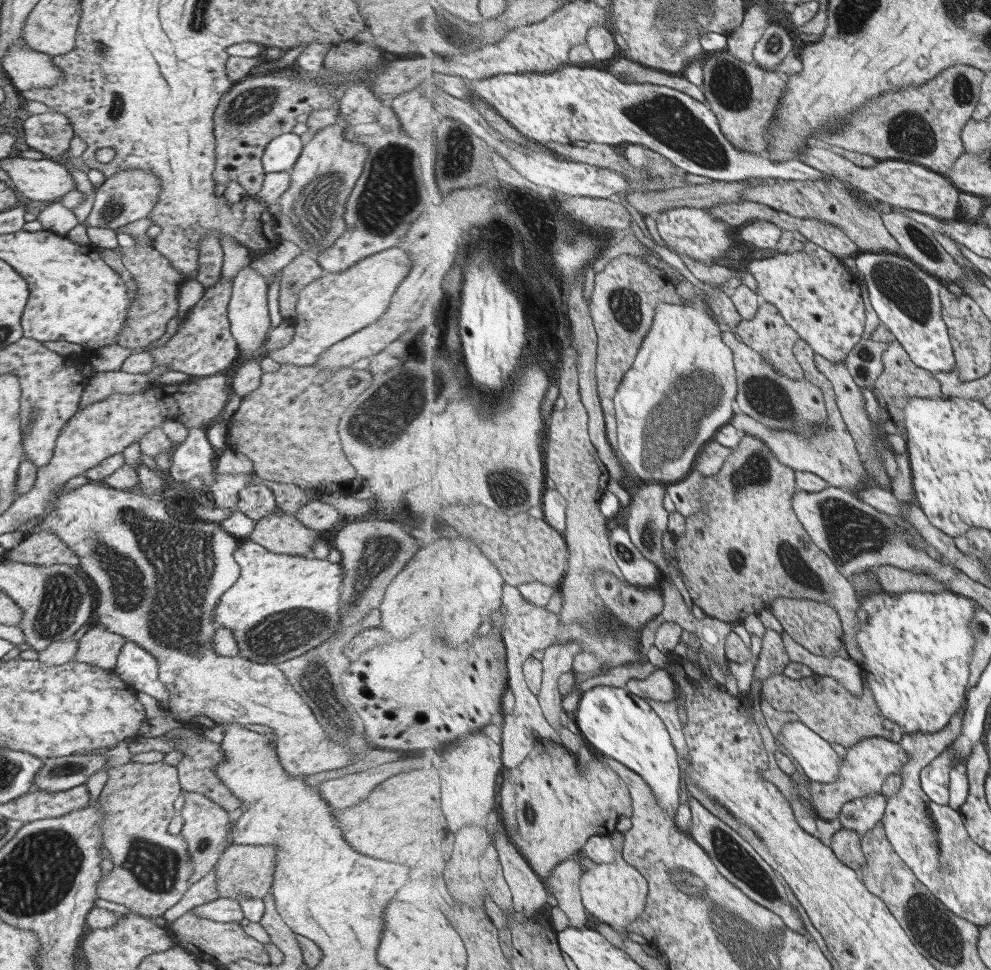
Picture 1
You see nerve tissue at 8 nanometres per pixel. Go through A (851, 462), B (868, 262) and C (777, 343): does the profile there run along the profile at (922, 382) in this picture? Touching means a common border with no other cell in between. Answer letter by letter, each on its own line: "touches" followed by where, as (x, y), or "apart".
A: apart
B: touches (911, 357)
C: apart

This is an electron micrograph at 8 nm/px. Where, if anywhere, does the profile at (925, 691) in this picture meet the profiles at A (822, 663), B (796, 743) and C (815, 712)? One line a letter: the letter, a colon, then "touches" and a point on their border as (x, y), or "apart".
A: touches (863, 675)
B: apart
C: touches (882, 711)

